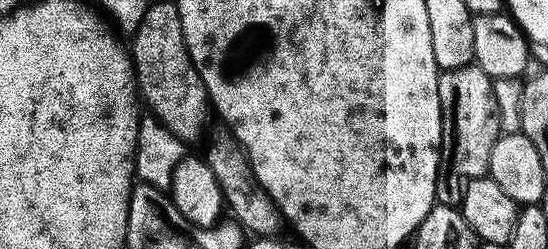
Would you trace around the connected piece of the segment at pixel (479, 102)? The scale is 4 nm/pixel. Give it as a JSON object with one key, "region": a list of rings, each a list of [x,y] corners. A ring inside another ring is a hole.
{"region":[[[478,66],[459,67],[453,71],[440,71],[438,101],[442,113],[442,137],[440,138],[440,164],[436,174],[436,198],[441,204],[452,205],[464,193],[464,186],[472,179],[483,179],[488,175],[490,153],[500,138],[500,115],[492,92],[492,79]]]}

